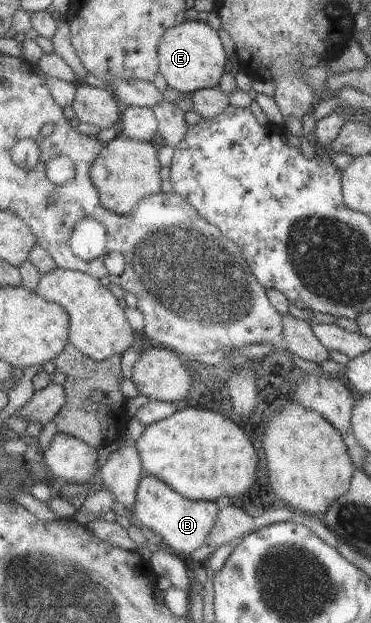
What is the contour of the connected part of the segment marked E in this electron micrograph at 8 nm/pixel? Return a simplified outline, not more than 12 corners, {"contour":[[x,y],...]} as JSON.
{"contour":[[208,22],[161,37],[159,73],[180,93],[218,87],[228,61]]}

